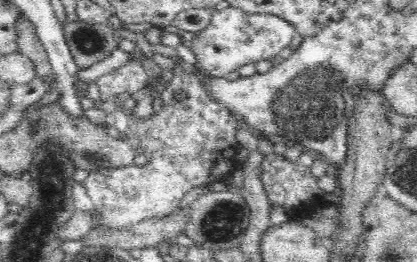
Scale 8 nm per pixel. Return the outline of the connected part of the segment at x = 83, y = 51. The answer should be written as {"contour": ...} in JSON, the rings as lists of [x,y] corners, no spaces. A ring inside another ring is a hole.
{"contour":[[[66,18],[62,26],[67,45],[79,69],[89,68],[120,48],[122,39],[110,24],[71,22]]]}

